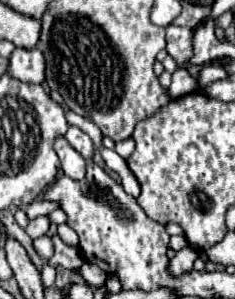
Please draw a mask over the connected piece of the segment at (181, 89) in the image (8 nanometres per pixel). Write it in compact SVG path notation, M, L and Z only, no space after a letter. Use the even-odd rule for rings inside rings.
M174 72L174 84L168 88L170 96L184 96L184 94L192 94L196 90L198 82L192 76L186 76L186 72Z

